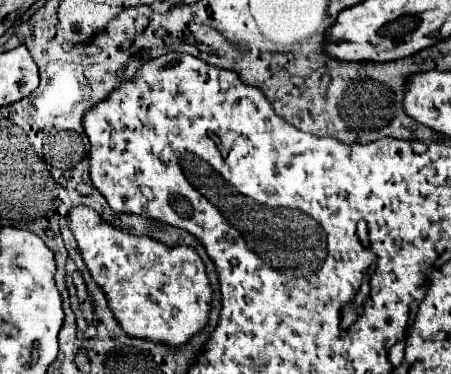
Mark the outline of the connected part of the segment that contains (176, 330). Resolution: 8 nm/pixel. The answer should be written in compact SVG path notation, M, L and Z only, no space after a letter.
M75 207L69 213L69 221L69 229L77 239L77 245L81 249L83 261L91 271L91 277L107 293L109 307L125 333L133 337L147 337L151 341L165 341L167 345L183 345L191 335L201 331L209 315L211 285L205 275L205 265L201 257L191 247L163 247L159 245L159 241L151 241L149 237L133 237L105 223L89 207Z

